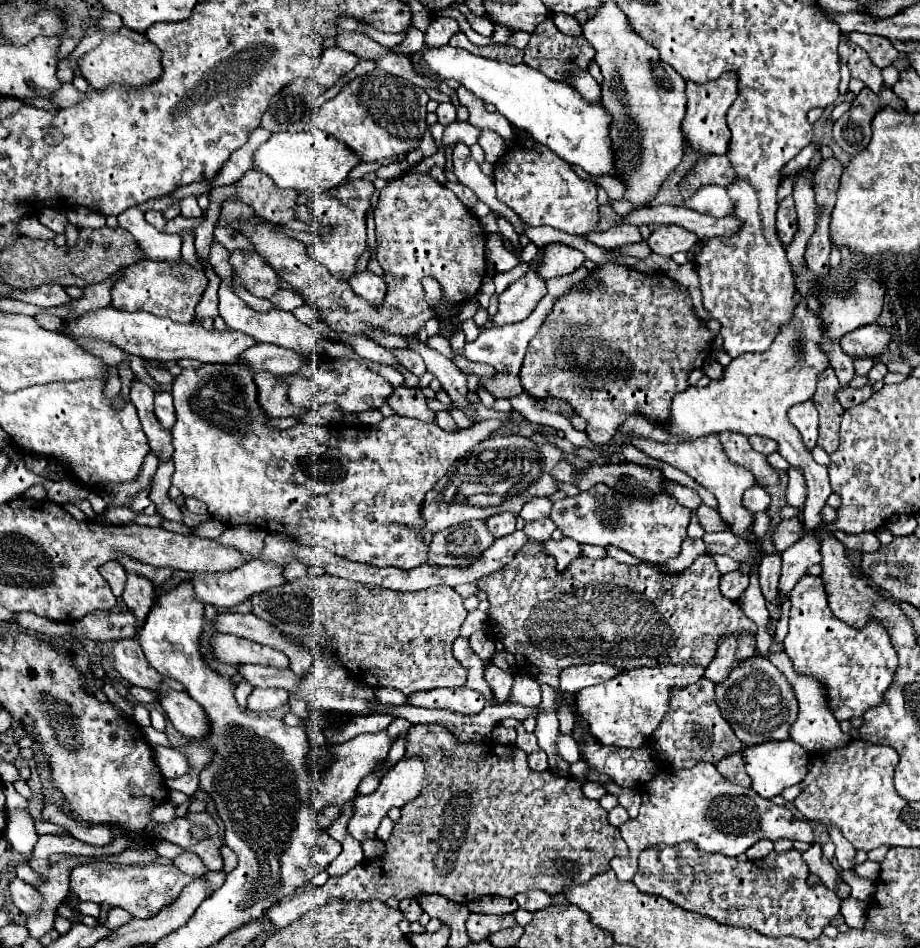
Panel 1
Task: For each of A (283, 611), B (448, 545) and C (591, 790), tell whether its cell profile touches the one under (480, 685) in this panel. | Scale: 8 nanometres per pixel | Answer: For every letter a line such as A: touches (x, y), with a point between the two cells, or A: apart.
A: touches (459, 661)
B: apart
C: apart

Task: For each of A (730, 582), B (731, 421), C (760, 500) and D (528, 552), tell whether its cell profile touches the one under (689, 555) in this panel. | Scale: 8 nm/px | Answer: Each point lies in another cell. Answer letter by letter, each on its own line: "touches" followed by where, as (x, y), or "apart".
A: apart
B: apart
C: apart
D: touches (680, 572)

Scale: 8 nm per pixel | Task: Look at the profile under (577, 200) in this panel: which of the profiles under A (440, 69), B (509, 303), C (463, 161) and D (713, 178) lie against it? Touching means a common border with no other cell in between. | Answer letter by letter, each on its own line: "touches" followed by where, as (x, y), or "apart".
A: touches (554, 152)
B: apart
C: touches (506, 204)
D: apart

